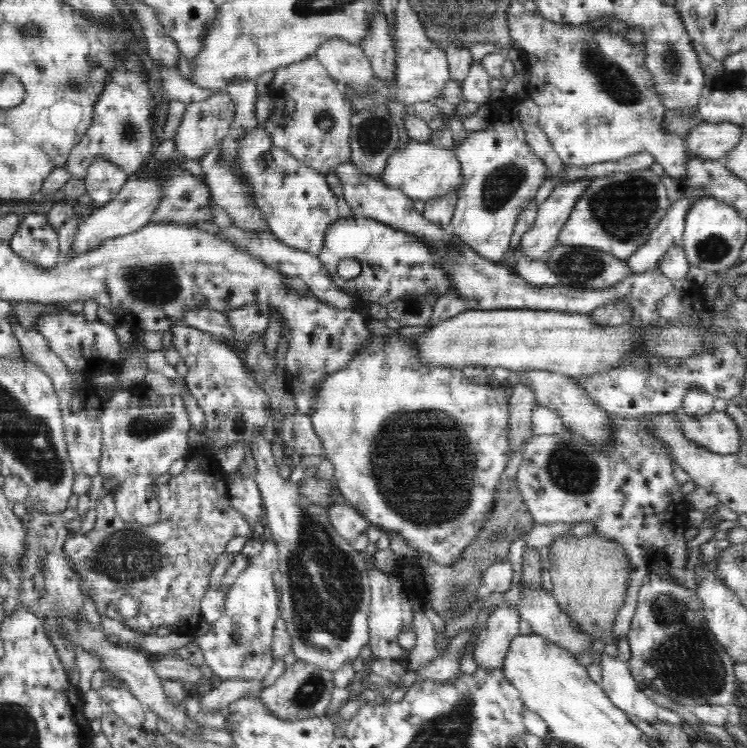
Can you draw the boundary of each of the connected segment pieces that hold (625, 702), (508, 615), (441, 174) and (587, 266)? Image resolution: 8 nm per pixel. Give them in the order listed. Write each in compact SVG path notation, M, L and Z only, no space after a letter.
M602 654L601 686L610 700L627 715L633 715L650 724L670 724L683 726L684 717L681 713L673 712L670 705L658 700L648 691L642 690L636 684L631 670L622 660Z
M501 605L488 618L472 644L472 656L477 666L501 670L511 641L519 636L520 612L516 607Z
M412 141L391 155L387 168L377 178L388 186L400 187L400 190L411 199L423 201L457 190L458 184L463 182L461 163L454 150L433 146L428 142Z
M559 244L545 256L544 262L558 275L560 284L577 289L608 289L630 275L626 259L597 250L590 246L568 246Z

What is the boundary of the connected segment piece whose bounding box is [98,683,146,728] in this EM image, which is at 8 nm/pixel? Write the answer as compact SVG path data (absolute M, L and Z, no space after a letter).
M125 683L120 688L103 684L98 694L109 708L126 722L127 726L136 728L136 726L142 727L145 723L146 708Z

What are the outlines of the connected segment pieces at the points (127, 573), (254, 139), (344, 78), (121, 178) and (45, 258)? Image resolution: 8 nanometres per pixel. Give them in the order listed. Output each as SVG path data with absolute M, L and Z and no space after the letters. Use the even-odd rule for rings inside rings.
M198 449L196 451L189 451L185 458L185 468L177 476L167 477L164 480L159 481L155 486L155 494L158 496L158 501L161 506L161 516L158 522L155 522L151 525L142 525L137 522L126 522L123 521L116 513L116 507L114 502L114 493L107 493L104 497L99 499L99 502L96 505L96 521L94 527L87 533L81 534L79 532L72 533L69 532L69 535L65 538L63 544L63 553L65 557L69 560L73 570L81 577L82 588L86 596L94 601L94 604L97 607L97 612L101 617L107 617L111 620L118 621L125 626L128 626L133 631L145 632L146 635L155 635L155 632L158 628L161 628L163 625L170 627L172 633L181 634L181 636L190 636L196 637L196 631L200 628L200 624L203 622L201 602L206 594L208 588L210 587L209 578L211 576L213 565L216 562L216 559L225 552L228 542L232 538L237 536L244 536L252 538L253 527L248 524L248 521L241 516L241 514L232 506L232 503L229 499L229 490L227 485L226 473L220 469L218 465L218 459L216 459L215 453L205 452L203 449ZM130 595L138 599L140 602L139 612L130 619L125 619L117 611L117 605L119 604L122 596Z
M263 126L250 130L237 148L240 168L251 184L255 202L263 212L267 229L283 244L314 256L324 249L328 226L340 220L337 197L330 191L325 176L305 166L288 151L272 143Z
M330 38L320 44L315 56L333 79L347 84L356 95L364 95L373 90L376 76L361 46L341 38Z
M97 159L83 179L86 181L87 194L97 208L116 198L116 194L130 178L108 160Z
M38 211L25 215L18 226L18 231L9 241L9 246L24 260L46 269L60 262L59 235L57 229L47 221L45 212Z

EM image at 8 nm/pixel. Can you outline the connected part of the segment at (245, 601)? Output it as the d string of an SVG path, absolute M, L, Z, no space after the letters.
M264 540L261 552L249 557L246 570L230 588L224 615L211 625L205 636L194 638L192 644L203 651L206 665L222 681L233 678L262 681L276 661L272 655L272 638L280 616L280 594L274 585L273 573L279 570L275 540Z

